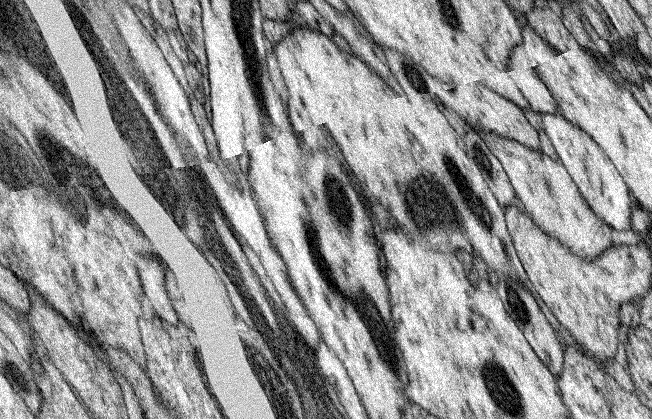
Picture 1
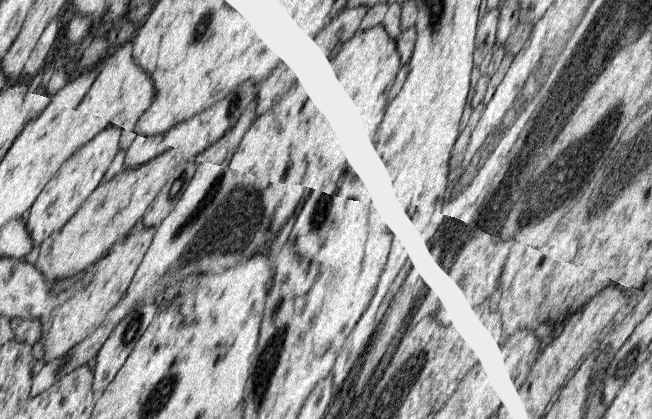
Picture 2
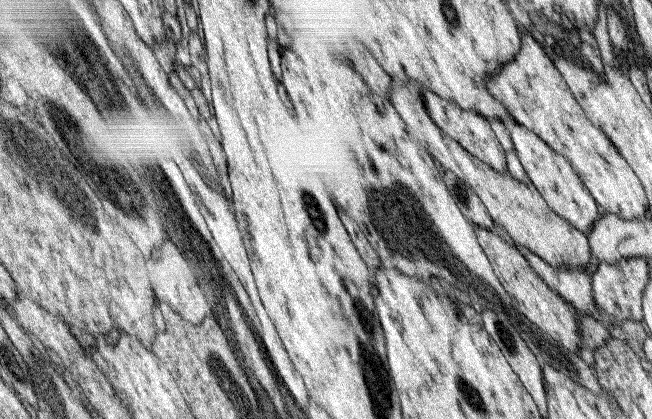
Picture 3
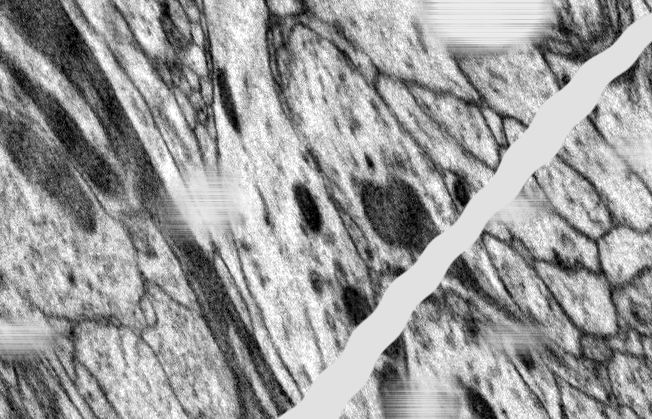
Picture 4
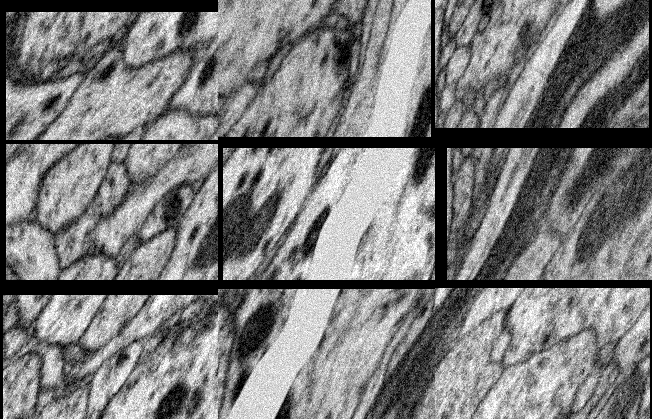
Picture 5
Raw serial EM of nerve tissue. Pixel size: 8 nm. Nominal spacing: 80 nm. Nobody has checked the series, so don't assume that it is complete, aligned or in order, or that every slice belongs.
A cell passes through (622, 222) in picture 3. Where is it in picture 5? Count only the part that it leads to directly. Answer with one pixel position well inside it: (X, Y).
(30, 252)

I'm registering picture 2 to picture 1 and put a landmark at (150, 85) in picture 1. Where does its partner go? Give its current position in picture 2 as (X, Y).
(527, 85)

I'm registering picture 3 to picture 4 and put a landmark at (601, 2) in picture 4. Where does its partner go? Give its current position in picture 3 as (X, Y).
(610, 10)

